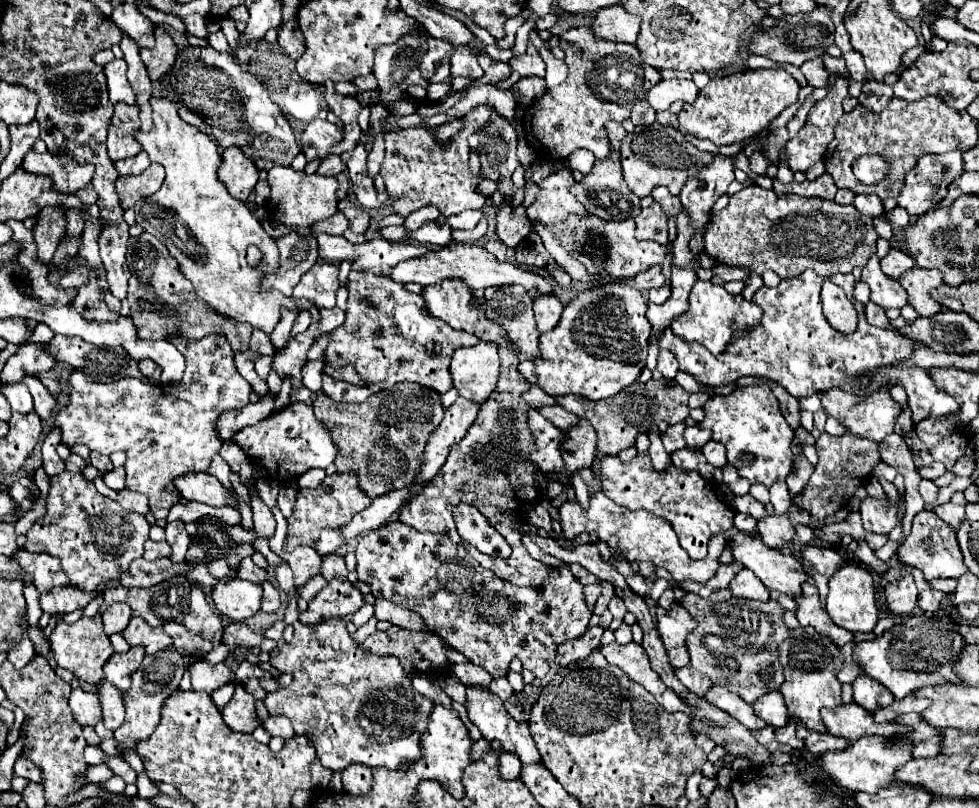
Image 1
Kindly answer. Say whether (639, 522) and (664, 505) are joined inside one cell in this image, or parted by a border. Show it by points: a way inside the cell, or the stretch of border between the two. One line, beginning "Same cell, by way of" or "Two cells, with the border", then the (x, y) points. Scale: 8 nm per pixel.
Two cells, with the border (609, 497), (614, 503), (627, 507), (632, 511), (639, 512), (639, 510), (644, 510), (652, 513), (652, 515), (663, 517), (676, 532), (680, 543)

